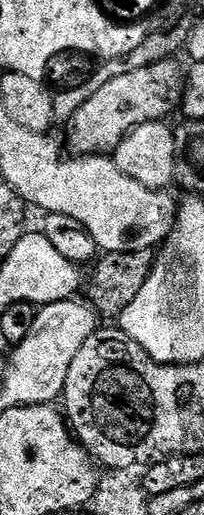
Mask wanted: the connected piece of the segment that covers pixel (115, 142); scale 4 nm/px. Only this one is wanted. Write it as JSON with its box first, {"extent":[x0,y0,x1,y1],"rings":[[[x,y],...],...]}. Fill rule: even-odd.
{"extent":[67,60,186,156],"rings":[[[169,60],[150,64],[150,68],[138,68],[138,72],[126,72],[126,76],[114,76],[110,84],[102,84],[102,88],[98,88],[98,92],[94,92],[94,96],[90,96],[90,100],[86,100],[86,104],[82,104],[82,108],[78,108],[74,116],[67,119],[69,146],[67,149],[76,156],[108,156],[120,147],[124,137],[131,134],[134,128],[142,124],[165,121],[169,117],[167,114],[172,114],[175,110],[177,113],[186,85],[186,74],[174,63],[175,61]]]}

